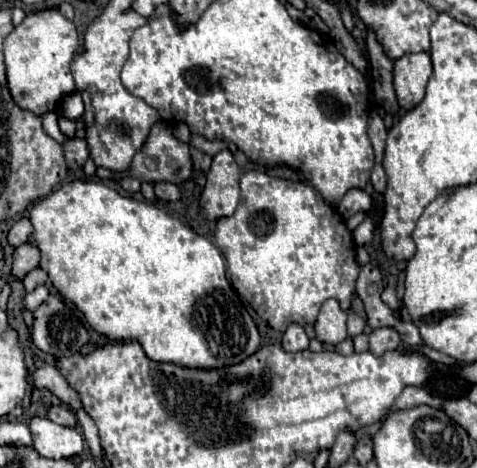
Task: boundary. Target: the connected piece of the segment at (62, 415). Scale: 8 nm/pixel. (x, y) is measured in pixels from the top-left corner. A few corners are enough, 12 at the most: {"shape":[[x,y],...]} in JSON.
{"shape":[[66,404],[52,406],[48,418],[56,424],[76,428],[76,412]]}

